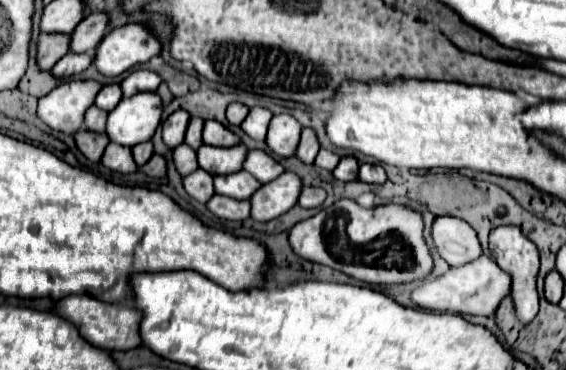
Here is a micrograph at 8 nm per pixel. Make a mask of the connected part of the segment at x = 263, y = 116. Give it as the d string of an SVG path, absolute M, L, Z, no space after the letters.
M255 106L255 108L251 108L251 112L249 112L249 116L245 118L245 122L241 124L241 128L243 128L251 138L255 138L255 140L265 140L271 118L273 118L273 112L271 112L271 110L261 108L261 106Z

